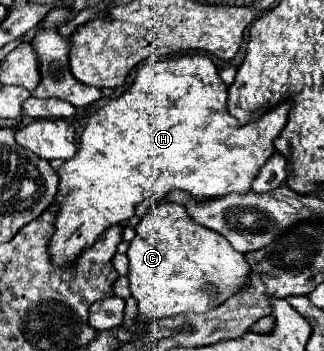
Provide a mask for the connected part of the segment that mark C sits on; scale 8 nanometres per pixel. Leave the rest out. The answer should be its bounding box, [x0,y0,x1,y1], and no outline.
[122,203,248,321]

